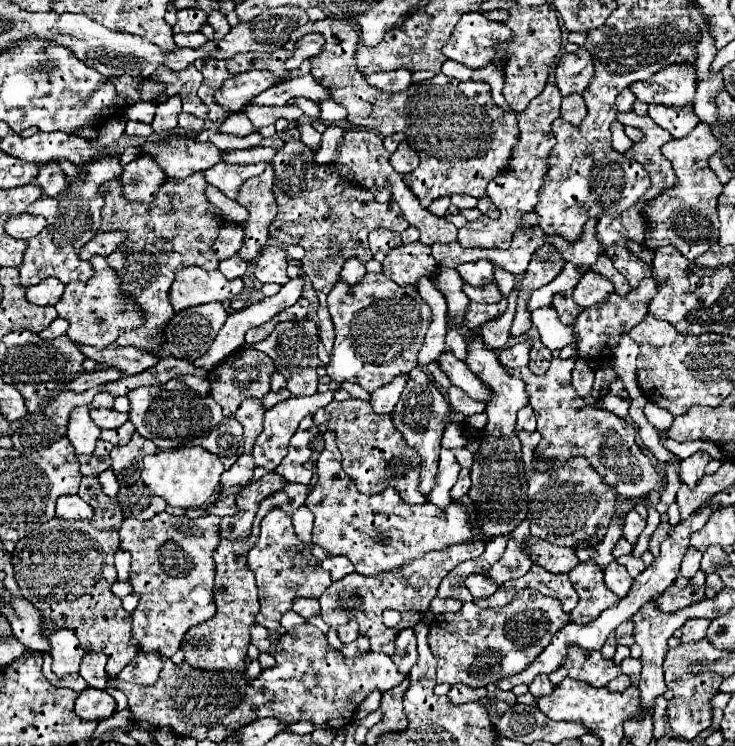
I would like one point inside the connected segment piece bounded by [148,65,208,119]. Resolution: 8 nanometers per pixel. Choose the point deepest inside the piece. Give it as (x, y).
(185, 83)

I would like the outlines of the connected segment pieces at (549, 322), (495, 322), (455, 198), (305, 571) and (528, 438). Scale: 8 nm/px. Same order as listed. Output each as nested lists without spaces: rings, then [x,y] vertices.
[[[540,307],[532,311],[534,327],[540,333],[540,341],[550,351],[560,351],[564,345],[572,343],[572,325],[562,325],[554,307]]]
[[[513,290],[508,298],[508,307],[504,311],[504,315],[500,315],[498,319],[490,319],[484,323],[484,327],[480,327],[482,339],[488,345],[488,349],[502,349],[510,337],[510,323],[514,319],[514,311],[516,311],[518,293]]]
[[[452,195],[450,199],[458,209],[474,209],[478,205],[478,201],[474,197],[470,197],[470,195]]]
[[[280,507],[270,509],[270,513],[262,519],[260,537],[248,551],[248,569],[254,573],[258,585],[260,613],[256,621],[268,631],[278,631],[282,615],[292,609],[296,597],[318,599],[332,583],[330,573],[324,571],[322,563],[312,555],[312,543],[304,543],[298,539],[292,525],[292,515],[288,515]]]
[[[522,431],[520,435],[518,435],[518,439],[520,439],[520,443],[522,443],[522,461],[524,461],[524,471],[526,471],[526,477],[530,477],[532,475],[532,453],[534,453],[534,449],[536,449],[536,445],[540,443],[540,433],[538,431],[534,431],[534,433],[526,433],[526,431]]]

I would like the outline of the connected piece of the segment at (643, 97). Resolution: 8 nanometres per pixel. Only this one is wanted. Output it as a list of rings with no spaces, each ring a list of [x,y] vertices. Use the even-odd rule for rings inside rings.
[[[672,63],[646,81],[628,87],[636,99],[644,103],[660,103],[666,107],[688,107],[694,103],[696,69],[692,63]]]

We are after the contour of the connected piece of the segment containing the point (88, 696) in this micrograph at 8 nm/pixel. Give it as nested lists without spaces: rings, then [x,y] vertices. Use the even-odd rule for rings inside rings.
[[[86,689],[78,695],[74,711],[80,715],[80,719],[104,721],[116,713],[116,701],[106,691]]]

